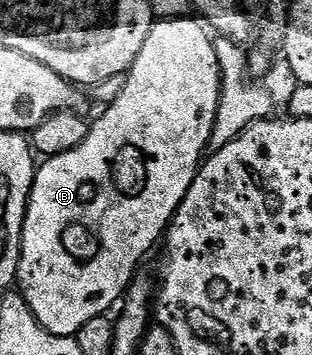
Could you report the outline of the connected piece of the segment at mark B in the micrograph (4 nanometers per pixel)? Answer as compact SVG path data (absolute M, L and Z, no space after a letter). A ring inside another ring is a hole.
M191 16L160 19L155 22L146 35L146 43L142 43L142 51L138 51L138 59L134 59L130 76L122 93L109 104L104 114L95 122L91 122L88 137L78 147L66 151L57 157L47 158L36 170L36 181L32 185L32 193L28 197L28 210L24 216L24 230L20 240L20 266L16 272L18 292L24 296L34 319L46 331L59 337L75 337L76 332L90 319L105 316L112 304L119 302L127 293L137 272L136 264L152 249L156 240L165 236L172 223L176 208L190 191L196 178L196 171L202 164L202 158L209 148L211 129L214 127L215 113L218 111L220 99L221 77L218 58L215 55L213 38L203 29L205 26L199 20L191 21Z

